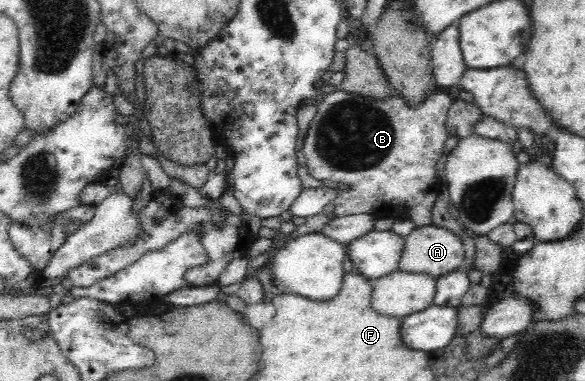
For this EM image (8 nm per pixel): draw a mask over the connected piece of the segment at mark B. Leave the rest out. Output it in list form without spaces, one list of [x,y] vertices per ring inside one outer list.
[[[338,88],[316,104],[316,114],[303,142],[302,152],[308,172],[318,180],[332,180],[352,186],[352,190],[342,190],[340,196],[336,196],[334,218],[368,213],[376,218],[410,218],[416,226],[430,225],[431,206],[440,194],[436,164],[442,155],[442,146],[449,137],[445,120],[453,101],[454,98],[448,92],[438,89],[426,95],[421,103],[412,105],[402,97],[390,96],[386,100],[372,100]]]

